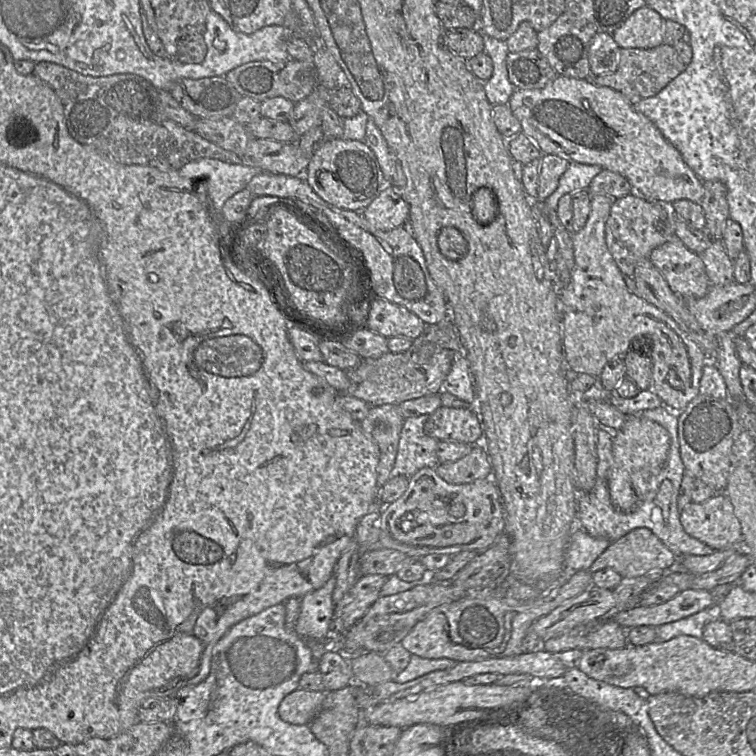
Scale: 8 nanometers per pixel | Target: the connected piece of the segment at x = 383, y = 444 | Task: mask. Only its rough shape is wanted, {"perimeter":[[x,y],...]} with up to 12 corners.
{"perimeter":[[399,404],[360,421],[380,450],[377,485],[390,479],[405,418]]}

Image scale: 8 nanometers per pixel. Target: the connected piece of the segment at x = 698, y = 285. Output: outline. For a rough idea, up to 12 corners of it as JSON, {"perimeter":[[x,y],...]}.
{"perimeter":[[678,237],[649,261],[684,299],[711,286],[700,254]]}

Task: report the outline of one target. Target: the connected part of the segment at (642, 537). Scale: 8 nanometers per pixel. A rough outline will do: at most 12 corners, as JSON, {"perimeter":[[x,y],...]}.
{"perimeter":[[648,528],[622,536],[589,571],[622,578],[666,569],[673,552]]}

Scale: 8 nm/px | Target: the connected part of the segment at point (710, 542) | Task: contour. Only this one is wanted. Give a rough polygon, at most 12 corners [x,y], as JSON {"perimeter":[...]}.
{"perimeter":[[724,492],[691,501],[680,522],[716,551],[743,550],[741,524]]}

